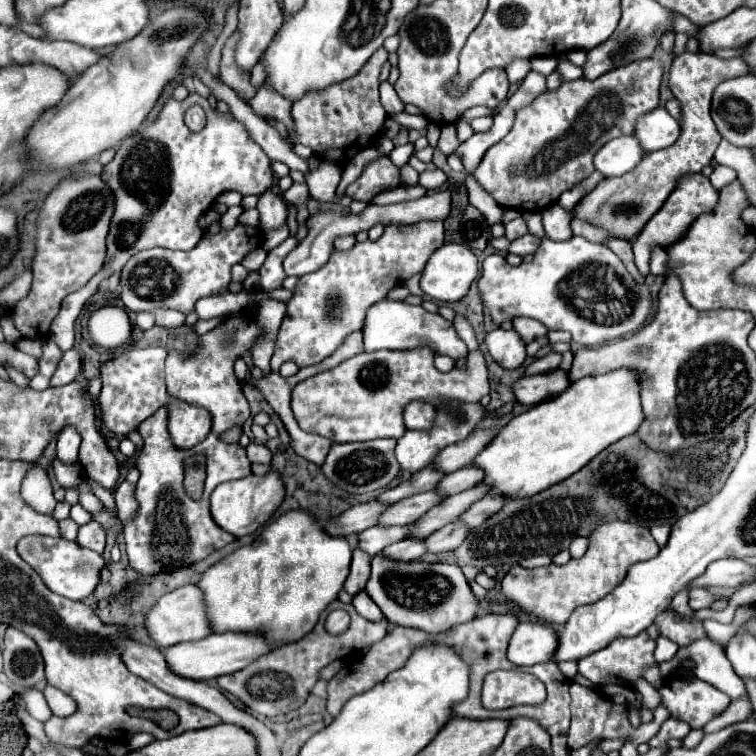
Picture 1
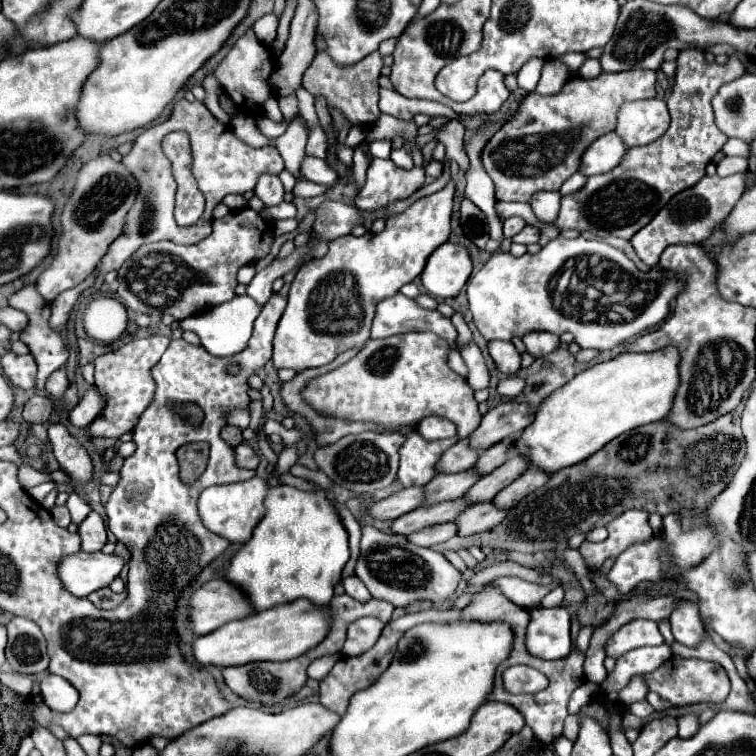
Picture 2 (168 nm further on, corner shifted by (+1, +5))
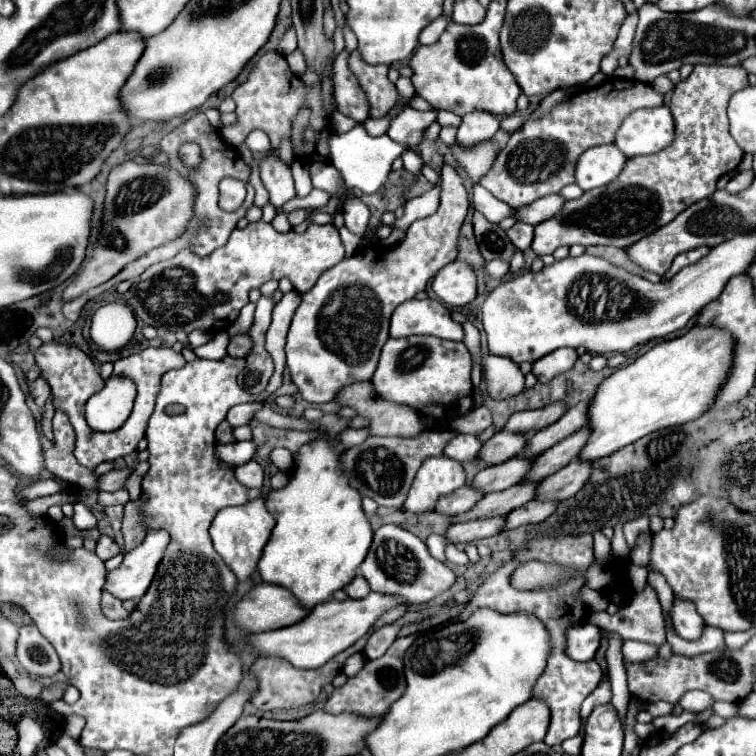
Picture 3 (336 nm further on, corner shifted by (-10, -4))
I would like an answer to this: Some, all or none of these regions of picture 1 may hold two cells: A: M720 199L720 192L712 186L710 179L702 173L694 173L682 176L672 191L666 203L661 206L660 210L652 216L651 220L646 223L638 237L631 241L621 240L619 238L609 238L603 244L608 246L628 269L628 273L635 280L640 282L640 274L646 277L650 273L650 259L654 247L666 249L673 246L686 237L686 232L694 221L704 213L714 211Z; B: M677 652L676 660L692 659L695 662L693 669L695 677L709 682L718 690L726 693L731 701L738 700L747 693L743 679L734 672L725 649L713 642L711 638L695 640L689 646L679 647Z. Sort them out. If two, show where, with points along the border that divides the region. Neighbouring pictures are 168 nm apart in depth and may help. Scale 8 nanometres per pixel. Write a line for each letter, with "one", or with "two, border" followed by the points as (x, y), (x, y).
A: two, border (632, 242), (632, 255), (635, 266), (641, 273)
B: one

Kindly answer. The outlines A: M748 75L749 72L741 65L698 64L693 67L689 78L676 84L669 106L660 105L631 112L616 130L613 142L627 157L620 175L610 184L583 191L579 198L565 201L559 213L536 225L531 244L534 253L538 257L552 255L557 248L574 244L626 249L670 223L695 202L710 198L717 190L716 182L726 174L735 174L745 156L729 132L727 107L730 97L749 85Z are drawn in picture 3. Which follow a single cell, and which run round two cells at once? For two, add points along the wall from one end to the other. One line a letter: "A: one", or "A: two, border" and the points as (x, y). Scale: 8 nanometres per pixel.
A: two, border (669, 106), (671, 118), (674, 122), (671, 142), (659, 151), (633, 155), (627, 158)

